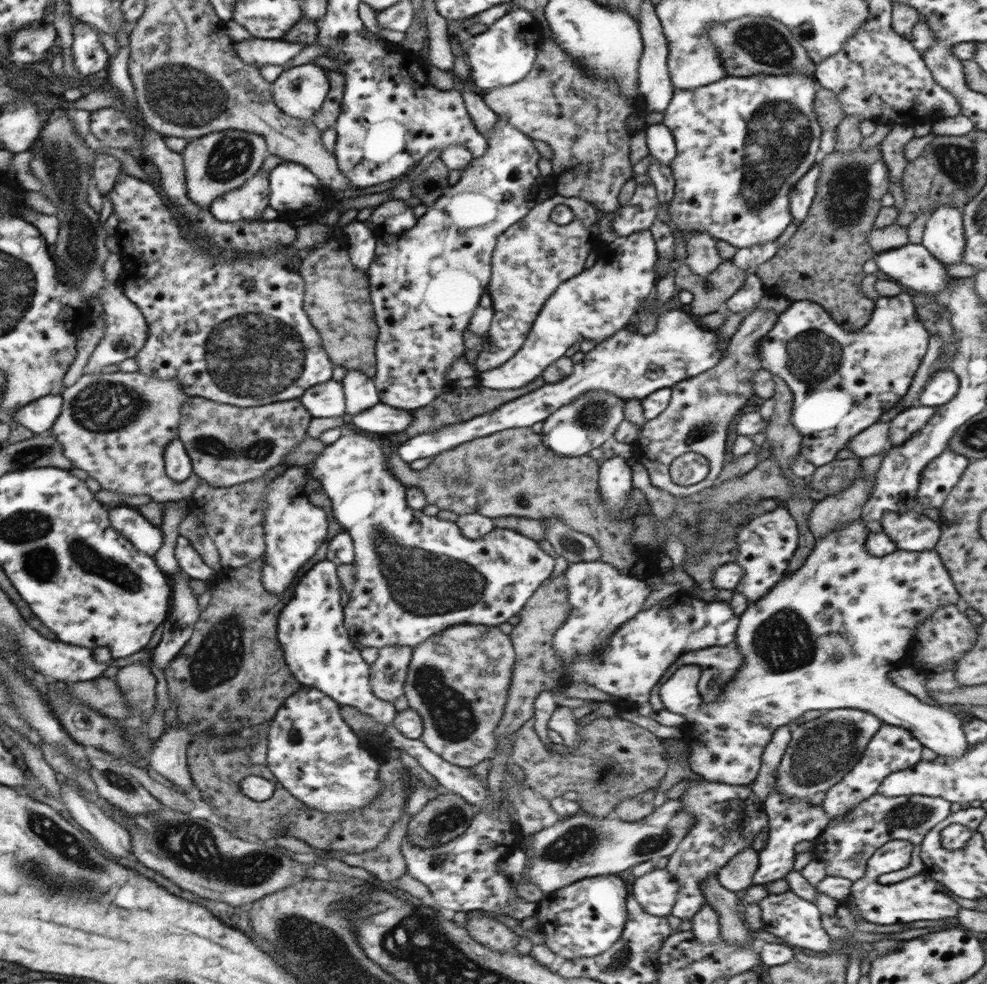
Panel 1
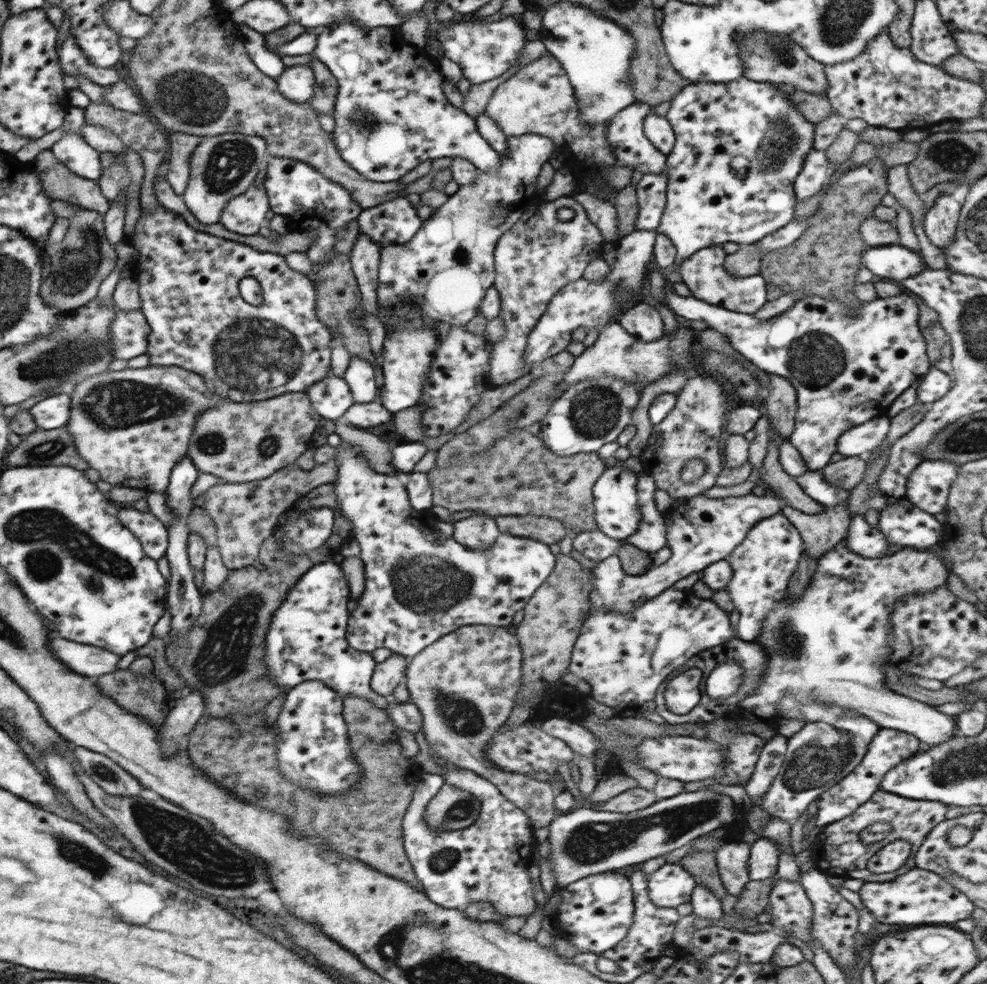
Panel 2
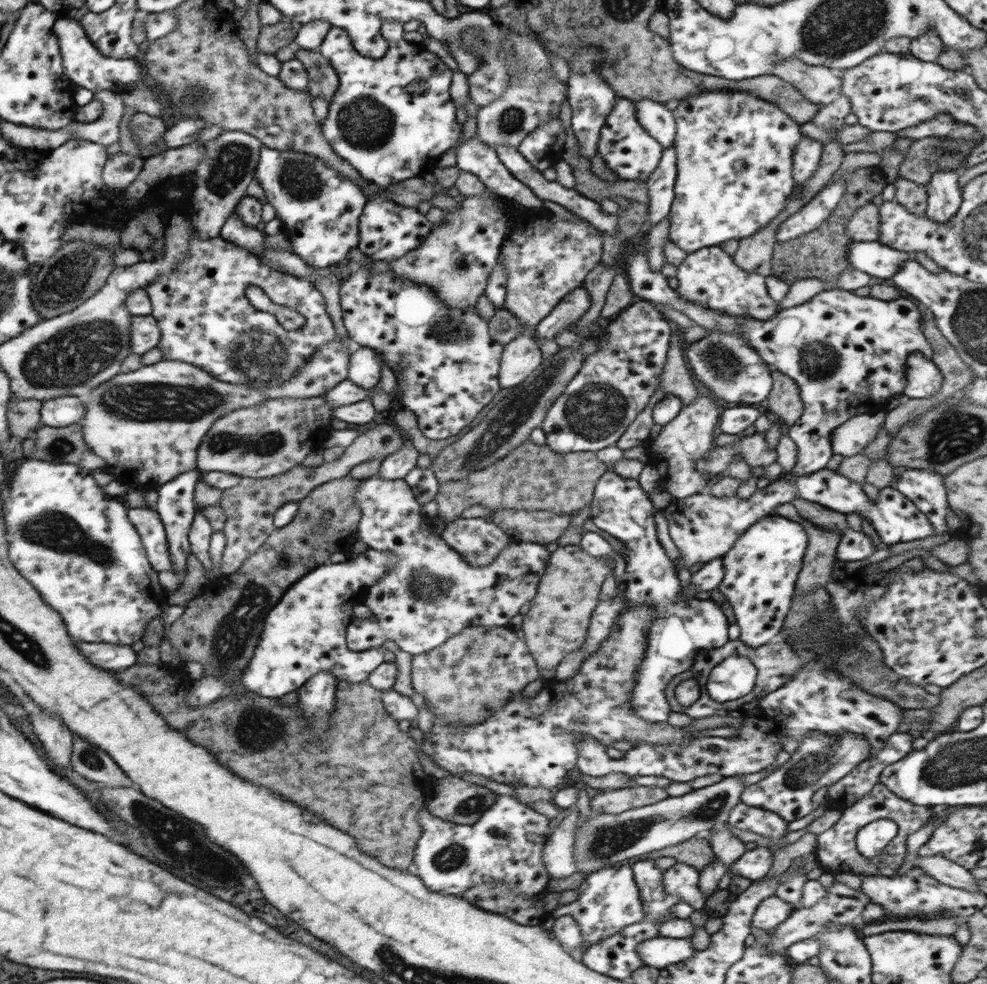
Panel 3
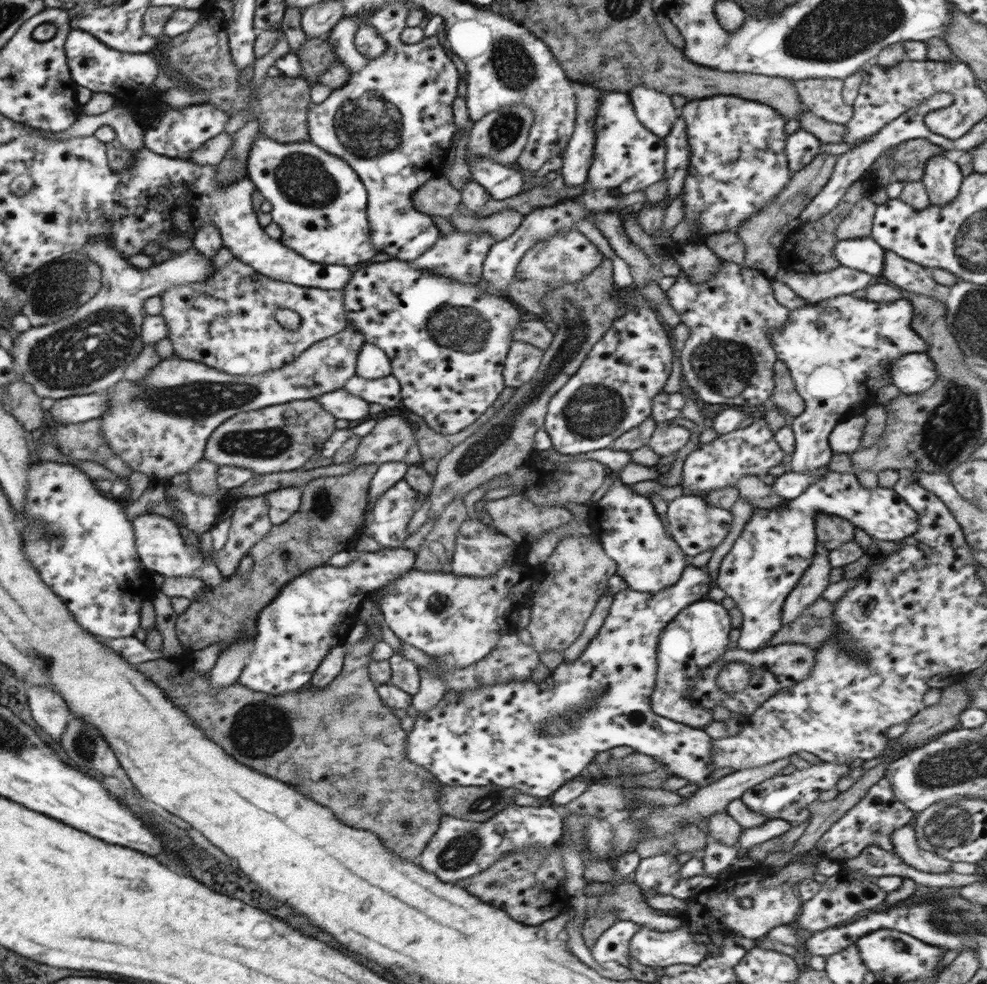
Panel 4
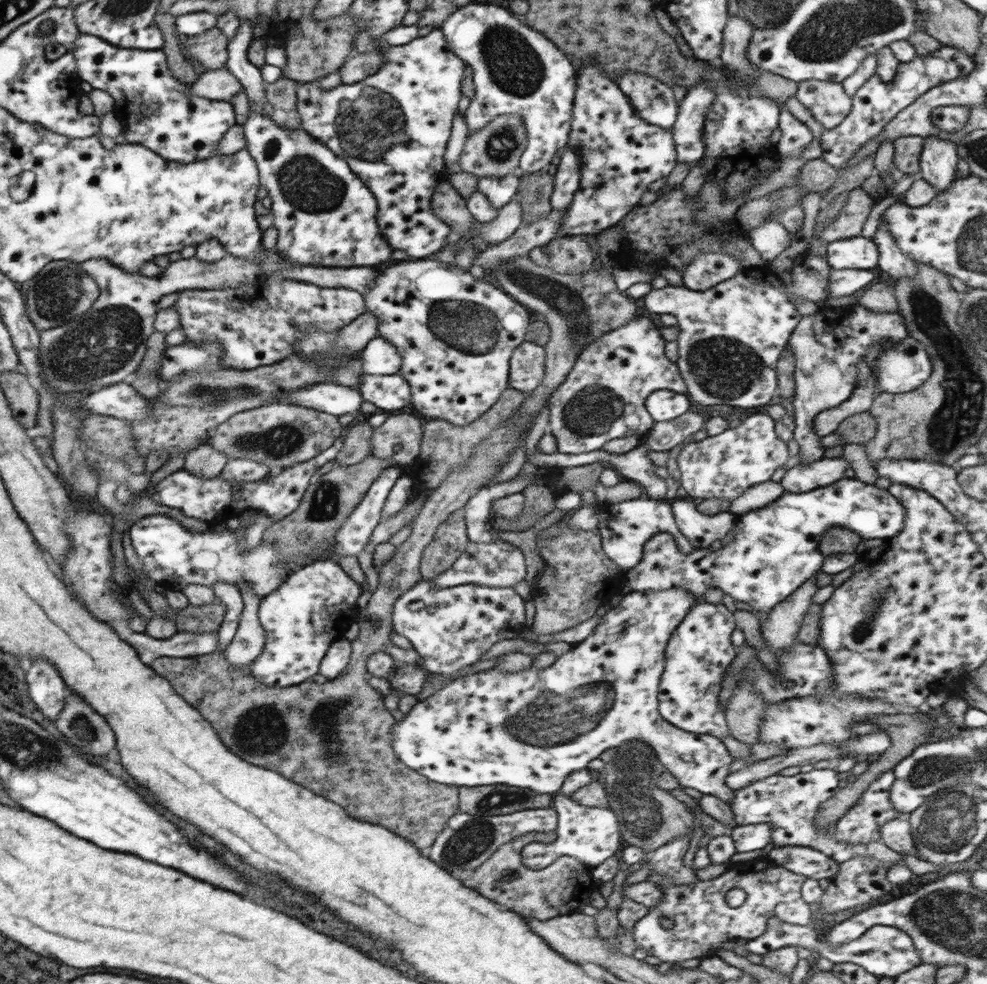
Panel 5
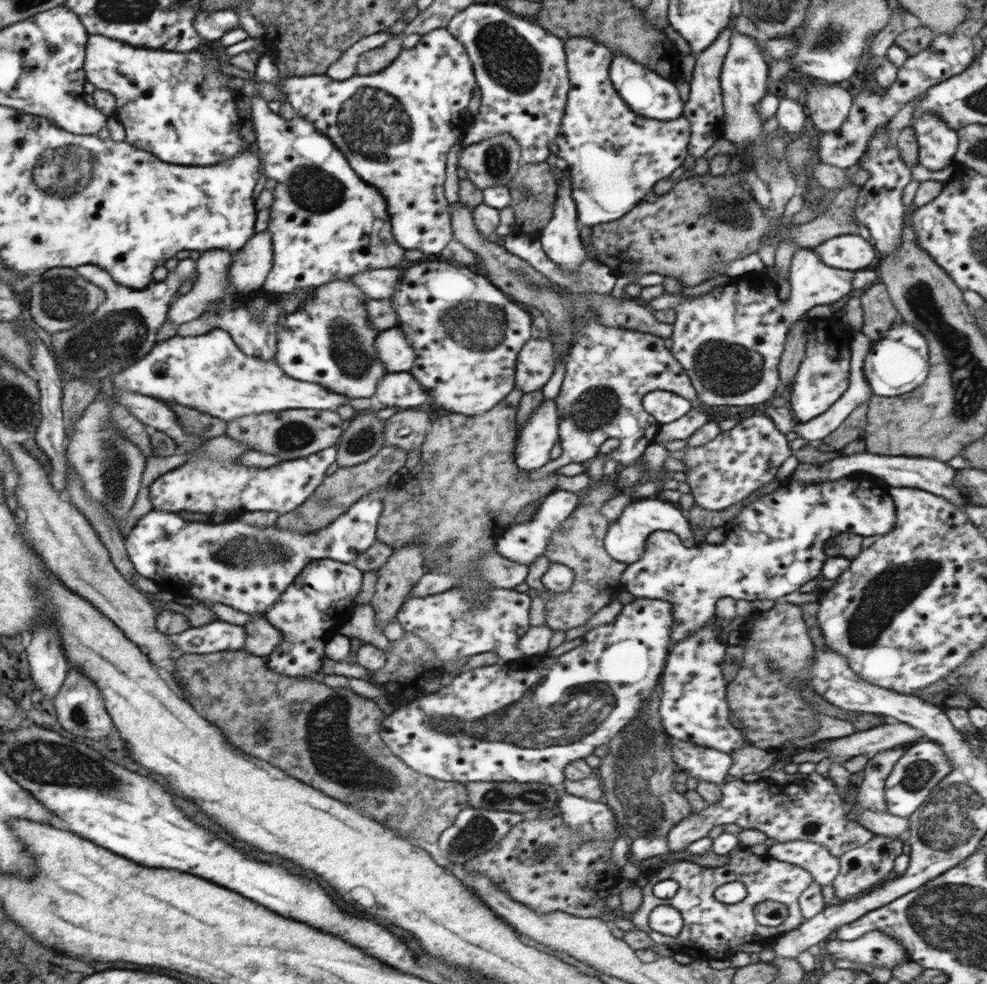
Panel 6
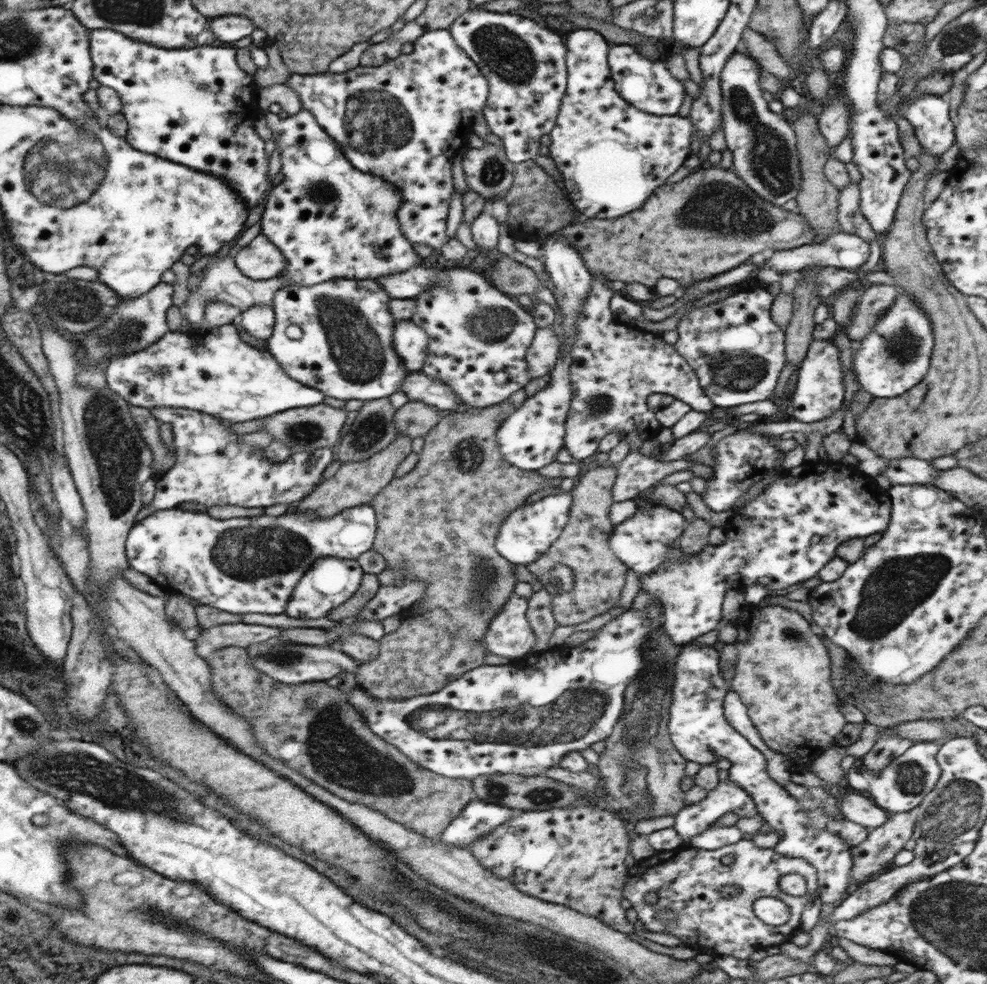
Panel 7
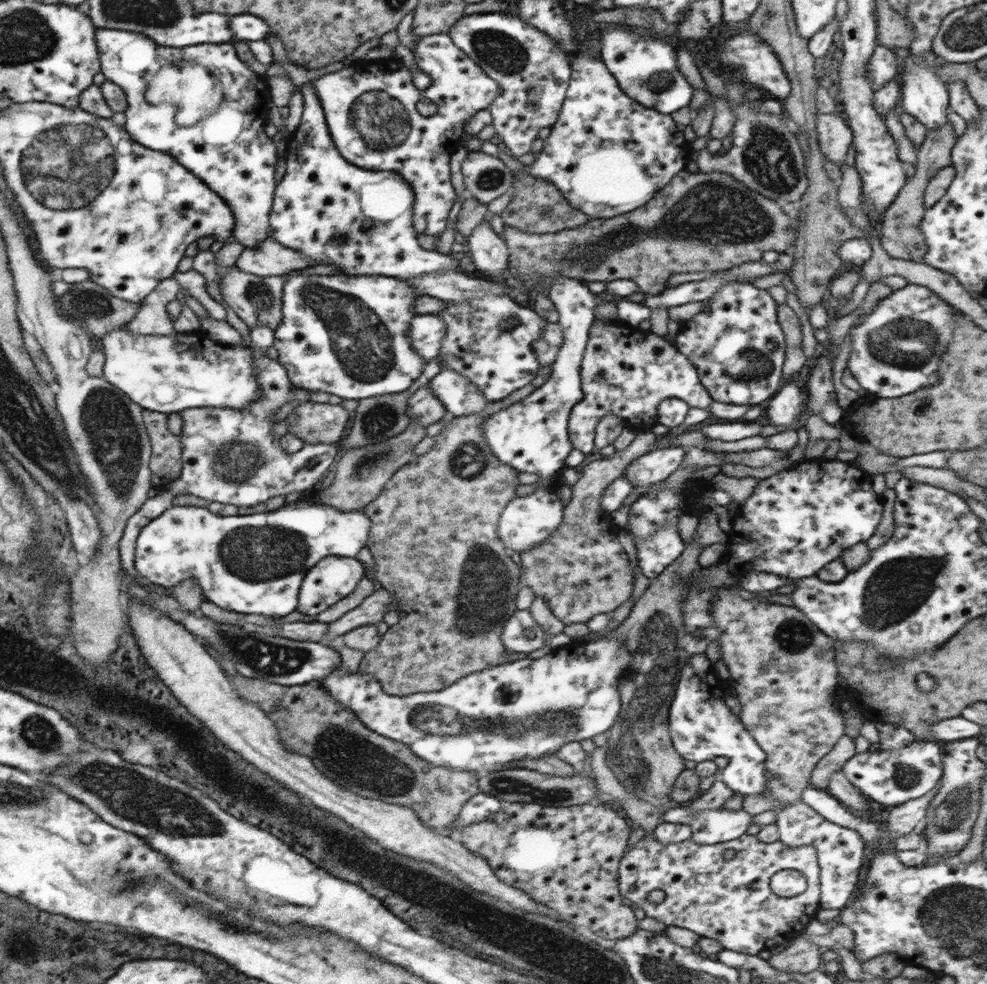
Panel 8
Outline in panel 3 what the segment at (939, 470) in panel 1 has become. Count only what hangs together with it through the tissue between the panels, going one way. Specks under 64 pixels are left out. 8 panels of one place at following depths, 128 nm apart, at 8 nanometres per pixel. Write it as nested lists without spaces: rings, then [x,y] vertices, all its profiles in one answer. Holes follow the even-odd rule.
[[[904,469],[900,473],[900,478],[894,481],[893,487],[901,492],[908,500],[911,500],[920,512],[924,512],[926,518],[930,520],[934,528],[934,536],[944,536],[944,534],[954,533],[948,529],[946,516],[949,513],[949,504],[947,501],[947,489],[944,484],[945,476],[940,472],[930,472],[924,469]]]

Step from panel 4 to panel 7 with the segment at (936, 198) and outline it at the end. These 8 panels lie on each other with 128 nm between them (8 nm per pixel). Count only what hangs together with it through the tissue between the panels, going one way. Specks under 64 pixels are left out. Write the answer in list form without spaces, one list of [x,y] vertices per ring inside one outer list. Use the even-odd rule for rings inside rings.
[[[924,93],[904,105],[904,118],[914,127],[923,151],[942,156],[955,143],[955,124],[950,120],[947,96]]]

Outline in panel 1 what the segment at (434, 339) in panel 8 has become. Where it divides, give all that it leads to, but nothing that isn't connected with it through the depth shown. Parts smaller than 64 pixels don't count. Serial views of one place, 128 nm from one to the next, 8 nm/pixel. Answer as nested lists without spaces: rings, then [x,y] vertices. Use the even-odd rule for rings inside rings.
[[[358,370],[348,371],[341,381],[346,399],[346,414],[358,414],[378,403],[378,396],[373,379]]]

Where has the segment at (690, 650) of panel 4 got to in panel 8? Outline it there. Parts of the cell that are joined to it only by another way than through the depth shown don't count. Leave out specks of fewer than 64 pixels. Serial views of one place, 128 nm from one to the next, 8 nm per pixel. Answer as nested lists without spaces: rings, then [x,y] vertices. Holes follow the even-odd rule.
[[[705,654],[693,655],[685,664],[681,671],[677,691],[674,693],[673,702],[669,709],[669,735],[672,739],[673,747],[683,759],[693,760],[699,763],[703,760],[714,760],[718,756],[728,758],[724,784],[733,792],[742,795],[758,795],[765,790],[767,779],[764,777],[766,769],[766,752],[760,748],[760,745],[750,736],[743,722],[737,719],[725,704],[725,684],[717,677],[714,672],[713,664],[706,658]],[[804,801],[788,804],[786,808],[778,808],[776,821],[780,842],[788,847],[810,845],[816,849],[820,869],[819,903],[822,909],[840,910],[847,906],[850,895],[856,891],[856,884],[860,880],[860,868],[864,854],[865,841],[853,829],[842,827],[824,816],[818,814]]]

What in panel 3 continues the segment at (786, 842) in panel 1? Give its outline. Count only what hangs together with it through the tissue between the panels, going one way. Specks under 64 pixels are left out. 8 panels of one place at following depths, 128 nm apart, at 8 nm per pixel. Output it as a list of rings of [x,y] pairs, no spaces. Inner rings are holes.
[[[758,846],[746,851],[740,859],[730,865],[734,874],[740,874],[751,881],[765,878],[772,867],[772,848]]]

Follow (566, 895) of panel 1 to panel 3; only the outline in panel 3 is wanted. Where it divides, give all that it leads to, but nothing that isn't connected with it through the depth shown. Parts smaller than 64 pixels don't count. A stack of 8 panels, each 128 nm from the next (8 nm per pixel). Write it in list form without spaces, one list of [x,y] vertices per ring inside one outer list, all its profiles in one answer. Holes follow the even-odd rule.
[[[624,864],[617,867],[606,867],[594,871],[576,888],[579,890],[579,896],[573,902],[562,907],[555,907],[550,915],[554,917],[572,916],[580,927],[582,940],[587,942],[598,943],[600,940],[620,933],[622,928],[630,924],[643,922],[644,907],[640,899],[638,885],[634,880],[632,866]]]

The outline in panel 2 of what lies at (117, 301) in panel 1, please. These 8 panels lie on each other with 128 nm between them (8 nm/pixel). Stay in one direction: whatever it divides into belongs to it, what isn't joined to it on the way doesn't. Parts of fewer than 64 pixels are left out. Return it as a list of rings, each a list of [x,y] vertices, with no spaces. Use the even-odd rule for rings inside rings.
[[[116,309],[115,320],[111,324],[112,355],[116,359],[130,360],[130,358],[146,354],[150,332],[150,325],[141,311],[123,312]]]

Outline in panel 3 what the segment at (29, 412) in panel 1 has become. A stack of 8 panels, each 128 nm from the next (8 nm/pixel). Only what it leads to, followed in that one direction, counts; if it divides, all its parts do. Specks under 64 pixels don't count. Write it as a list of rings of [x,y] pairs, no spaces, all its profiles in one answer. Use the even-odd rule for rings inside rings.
[[[59,396],[44,401],[43,423],[49,427],[67,427],[79,423],[86,414],[84,399],[78,396]]]

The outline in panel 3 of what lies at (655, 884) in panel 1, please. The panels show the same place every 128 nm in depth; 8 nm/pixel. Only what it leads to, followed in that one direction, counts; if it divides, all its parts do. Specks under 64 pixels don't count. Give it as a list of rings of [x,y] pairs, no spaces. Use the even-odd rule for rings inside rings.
[[[677,862],[663,871],[664,891],[670,895],[680,896],[680,904],[688,904],[695,909],[704,908],[707,898],[698,886],[699,872],[696,867]]]

